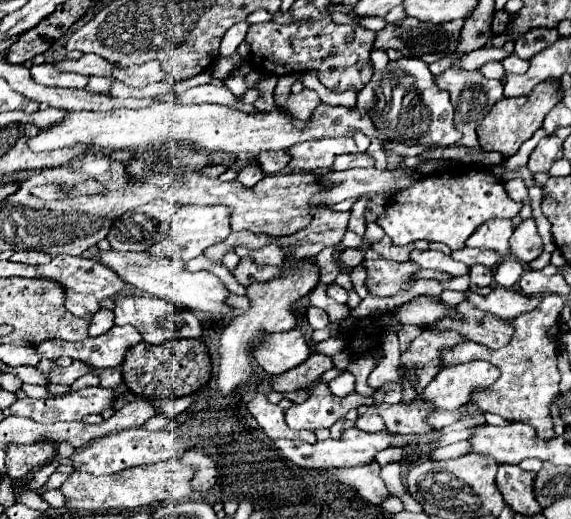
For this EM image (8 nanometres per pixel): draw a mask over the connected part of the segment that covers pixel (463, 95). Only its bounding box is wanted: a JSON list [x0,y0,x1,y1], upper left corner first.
[435,68,503,148]

